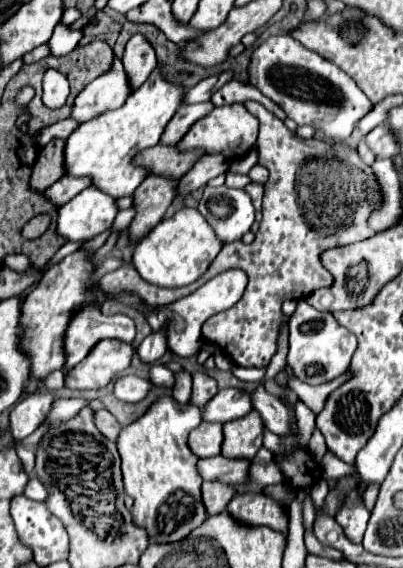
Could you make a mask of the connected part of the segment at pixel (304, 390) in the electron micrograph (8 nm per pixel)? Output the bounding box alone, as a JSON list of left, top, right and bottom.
[290,373,350,417]

